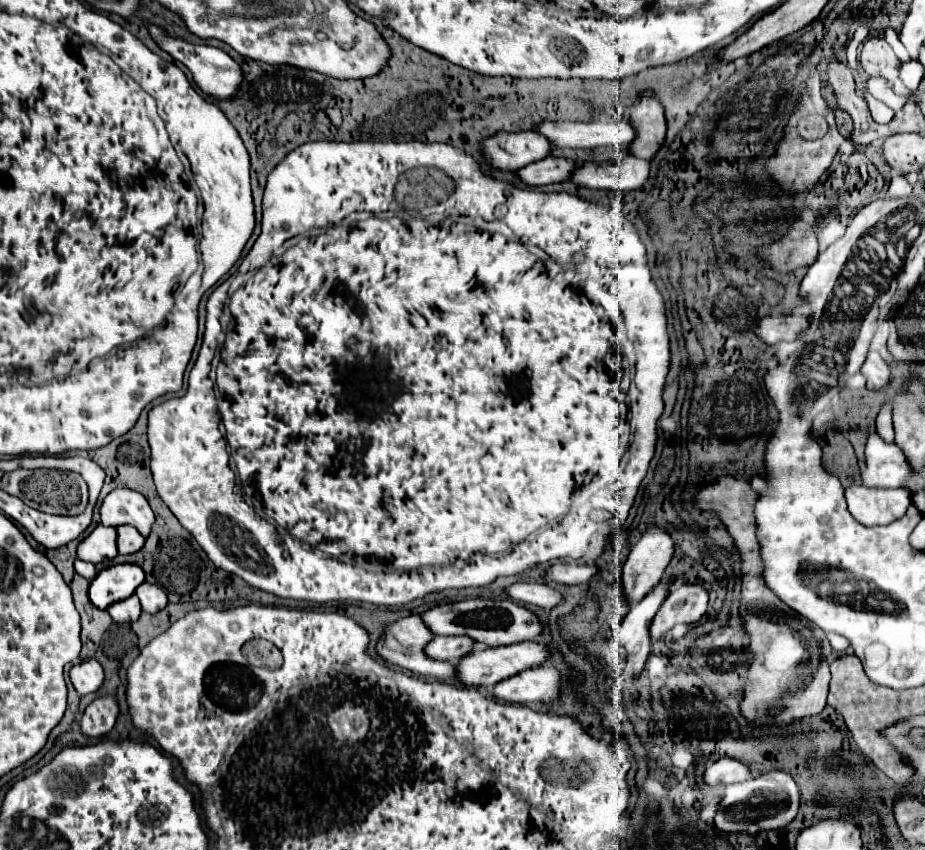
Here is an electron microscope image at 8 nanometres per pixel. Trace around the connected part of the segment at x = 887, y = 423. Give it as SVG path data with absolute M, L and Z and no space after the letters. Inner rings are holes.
M885 404L876 418L876 431L888 443L894 442L895 433L892 421L892 411L889 405Z

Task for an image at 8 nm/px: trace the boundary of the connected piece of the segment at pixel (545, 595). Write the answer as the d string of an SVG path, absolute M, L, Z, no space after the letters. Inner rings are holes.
M514 583L514 585L506 587L504 593L512 601L536 605L542 609L550 609L550 607L562 603L562 595L556 593L550 585L542 585L542 583Z

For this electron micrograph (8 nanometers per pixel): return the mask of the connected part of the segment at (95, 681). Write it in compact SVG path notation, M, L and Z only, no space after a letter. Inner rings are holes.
M88 659L84 663L78 663L70 669L70 681L78 695L88 695L94 693L102 681L104 681L104 671L102 665L96 659Z

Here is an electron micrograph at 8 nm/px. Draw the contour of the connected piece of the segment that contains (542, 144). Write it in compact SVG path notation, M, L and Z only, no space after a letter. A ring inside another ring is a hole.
M498 131L482 139L482 155L490 167L500 171L518 171L526 163L540 161L550 155L550 141L538 133Z

